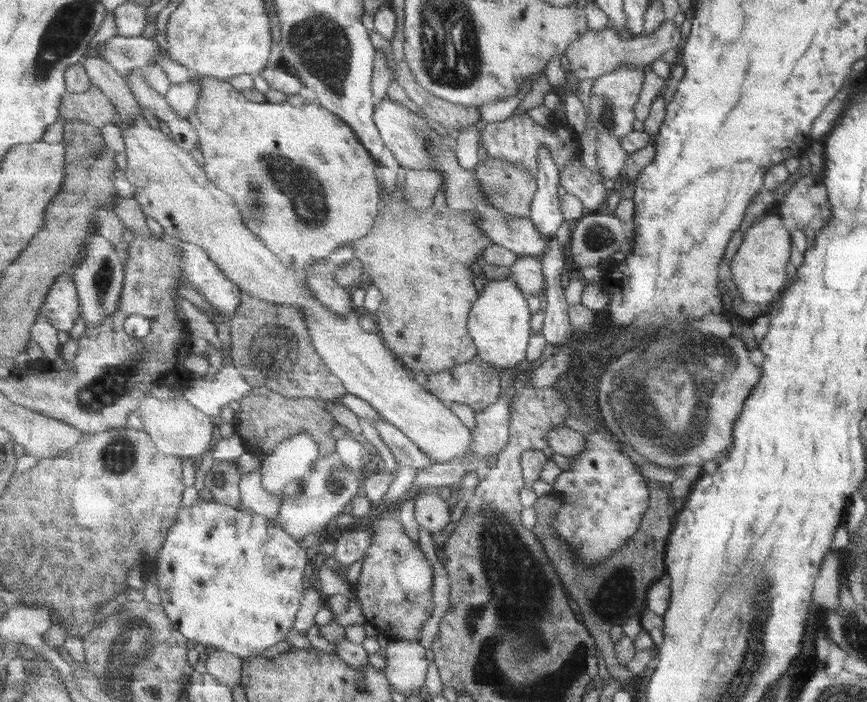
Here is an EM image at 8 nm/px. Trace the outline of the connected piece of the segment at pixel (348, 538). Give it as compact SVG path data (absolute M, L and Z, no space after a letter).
M372 530L348 531L336 542L335 560L339 564L336 573L344 573L344 567L364 561L376 533Z

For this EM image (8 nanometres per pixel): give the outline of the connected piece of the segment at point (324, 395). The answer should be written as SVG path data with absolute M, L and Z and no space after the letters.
M244 293L240 308L229 320L233 360L253 387L268 387L290 398L338 401L349 390L318 352L307 316L297 306L268 302Z

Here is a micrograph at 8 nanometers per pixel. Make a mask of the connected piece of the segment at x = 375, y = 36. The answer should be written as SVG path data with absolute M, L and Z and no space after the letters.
M375 30L371 32L371 36L374 45L377 47L377 51L382 51L382 53L386 53L386 55L388 55L390 65L392 66L393 77L398 79L398 83L406 89L406 93L412 97L412 100L414 100L418 106L420 106L421 111L424 112L427 118L440 122L440 124L443 124L448 131L452 132L454 135L458 132L464 134L468 128L483 121L483 114L479 107L456 104L450 99L440 98L438 95L432 94L430 90L427 90L424 86L420 85L420 83L418 83L418 79L416 79L416 75L414 75L414 71L412 71L412 68L407 64L407 62L398 62L396 61L396 58L394 58L392 41L386 40L382 34L379 34Z

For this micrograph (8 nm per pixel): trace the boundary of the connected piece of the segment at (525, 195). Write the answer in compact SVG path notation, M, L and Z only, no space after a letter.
M488 156L475 170L483 191L495 207L507 215L531 216L539 184L525 166Z

